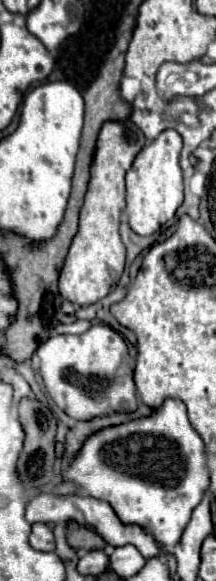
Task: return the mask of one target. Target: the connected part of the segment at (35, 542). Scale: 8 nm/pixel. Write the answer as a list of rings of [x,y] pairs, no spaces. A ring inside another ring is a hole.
[[[34,524],[30,532],[30,546],[40,552],[54,552],[54,536],[48,524]]]

